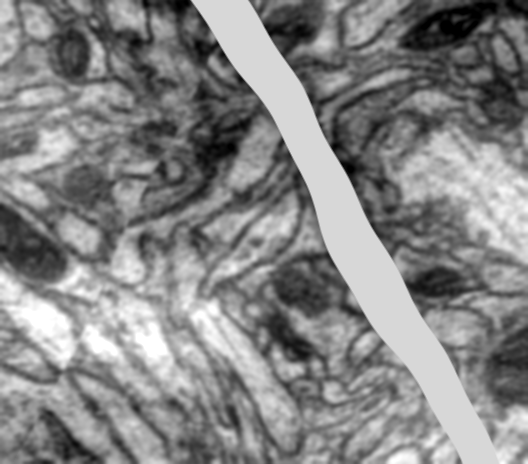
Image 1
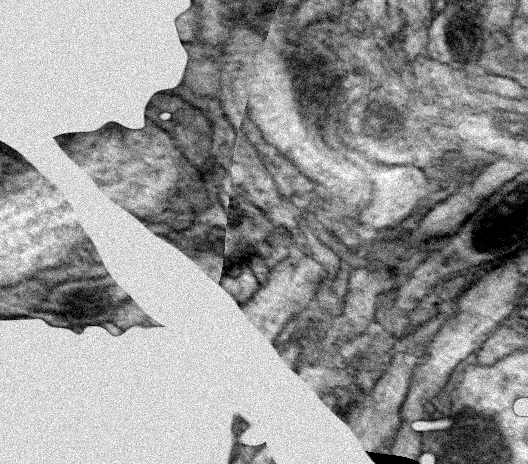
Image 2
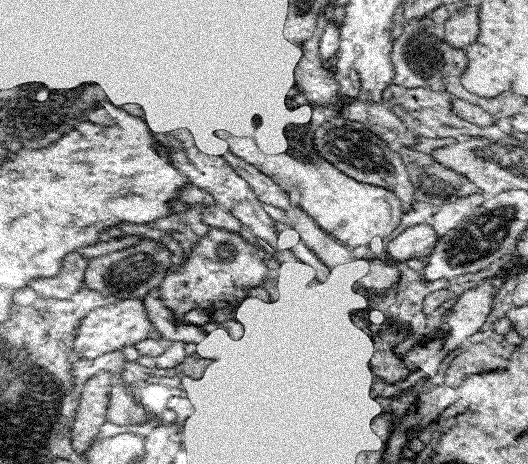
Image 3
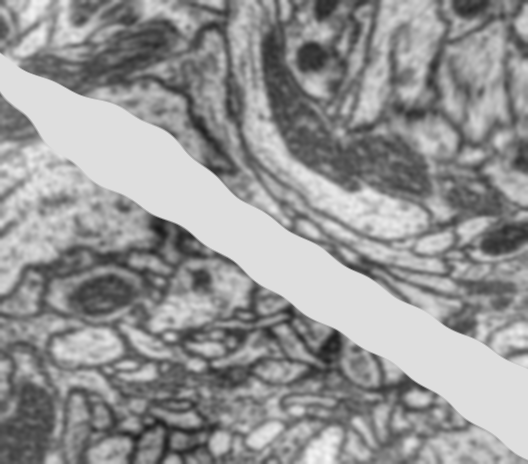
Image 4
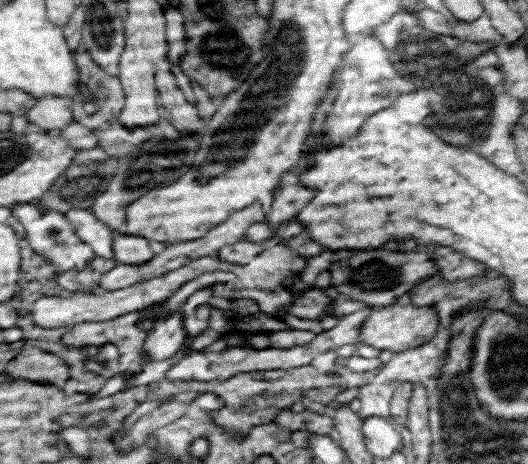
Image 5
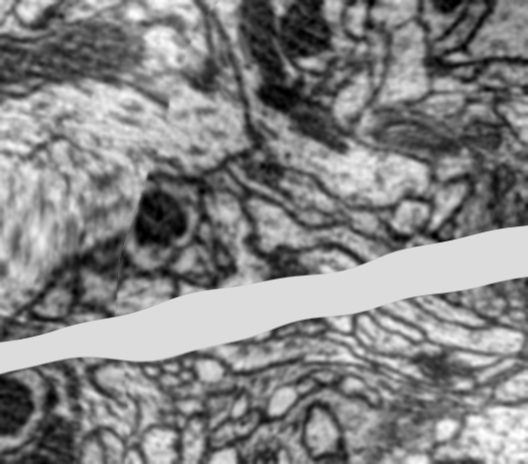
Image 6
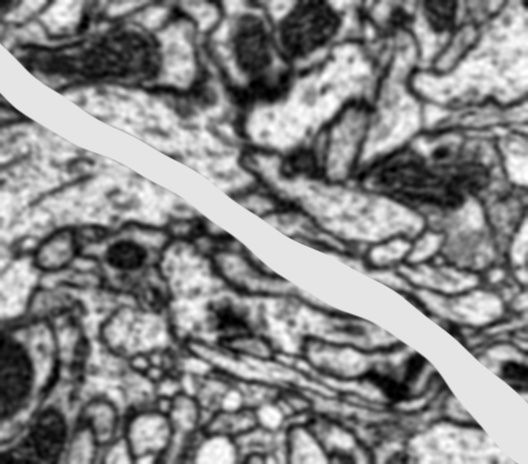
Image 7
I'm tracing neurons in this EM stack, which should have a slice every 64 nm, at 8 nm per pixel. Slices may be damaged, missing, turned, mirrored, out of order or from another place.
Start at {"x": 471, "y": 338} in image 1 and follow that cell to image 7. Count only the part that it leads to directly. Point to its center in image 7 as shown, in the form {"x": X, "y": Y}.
{"x": 134, "y": 330}

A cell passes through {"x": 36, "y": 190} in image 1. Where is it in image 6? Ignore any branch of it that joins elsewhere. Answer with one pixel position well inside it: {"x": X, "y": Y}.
{"x": 446, "y": 203}

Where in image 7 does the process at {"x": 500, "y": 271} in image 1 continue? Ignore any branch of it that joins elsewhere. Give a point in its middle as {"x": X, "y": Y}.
{"x": 57, "y": 253}

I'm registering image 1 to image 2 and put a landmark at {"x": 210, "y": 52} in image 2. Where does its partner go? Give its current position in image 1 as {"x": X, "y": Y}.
{"x": 327, "y": 60}

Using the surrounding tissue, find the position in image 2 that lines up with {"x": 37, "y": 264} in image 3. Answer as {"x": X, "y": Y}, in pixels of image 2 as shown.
{"x": 5, "y": 283}

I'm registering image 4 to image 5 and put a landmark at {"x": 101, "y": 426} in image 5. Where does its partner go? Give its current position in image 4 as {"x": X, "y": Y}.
{"x": 382, "y": 427}

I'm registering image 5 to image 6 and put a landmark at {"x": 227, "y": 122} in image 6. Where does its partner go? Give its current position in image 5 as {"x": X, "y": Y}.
{"x": 320, "y": 162}

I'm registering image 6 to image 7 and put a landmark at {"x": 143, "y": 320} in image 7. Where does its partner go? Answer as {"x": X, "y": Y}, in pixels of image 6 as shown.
{"x": 152, "y": 287}

